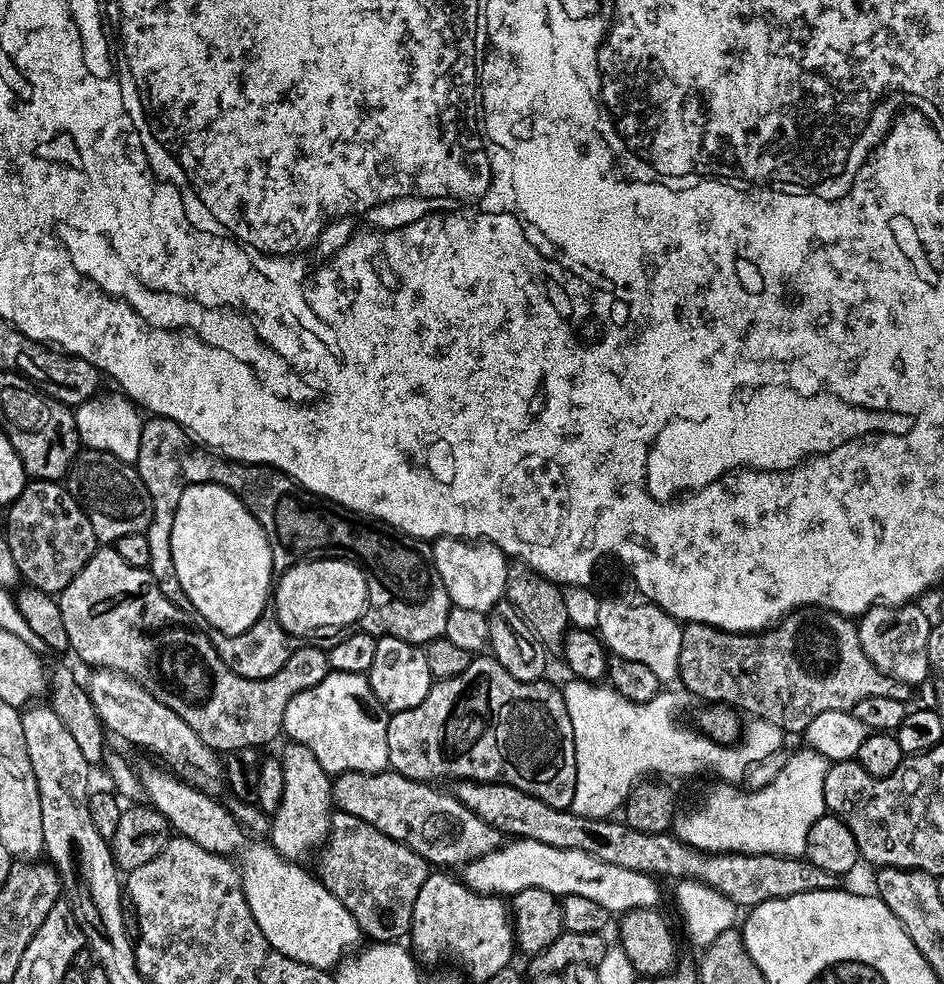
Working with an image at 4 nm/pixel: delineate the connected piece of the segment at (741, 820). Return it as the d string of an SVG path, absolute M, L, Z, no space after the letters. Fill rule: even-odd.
M807 746L801 747L801 752L793 751L786 766L783 767L782 772L768 786L763 786L761 789L754 789L747 791L743 787L737 786L732 782L716 782L712 789L704 796L704 804L700 804L697 808L692 808L689 812L681 811L675 817L674 835L682 842L689 844L691 848L697 848L700 852L745 852L746 854L778 854L779 856L791 856L793 858L800 858L805 855L807 835L810 834L810 828L824 815L826 809L824 806L824 783L826 782L826 774L828 773L829 761L825 760L824 756L815 752L812 748Z

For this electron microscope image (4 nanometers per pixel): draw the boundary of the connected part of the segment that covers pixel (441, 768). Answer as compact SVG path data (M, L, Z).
M477 655L470 662L470 666L466 666L466 670L462 670L462 674L458 674L458 678L435 681L431 690L426 694L426 698L422 698L422 702L418 702L418 706L414 706L410 710L393 712L388 716L388 725L386 726L388 768L411 780L425 782L440 782L436 780L444 780L447 776L462 780L493 780L496 784L509 784L518 790L526 790L526 794L534 794L534 798L542 798L542 802L546 802L555 808L571 809L574 790L576 789L574 726L570 726L570 714L566 710L563 691L559 687L555 688L554 685L548 683L547 679L535 680L534 682L518 682L518 678L514 678L514 674L505 670L491 655Z

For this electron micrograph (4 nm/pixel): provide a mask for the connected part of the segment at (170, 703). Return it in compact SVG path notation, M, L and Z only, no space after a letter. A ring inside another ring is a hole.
M100 546L81 572L58 596L61 620L65 623L71 651L84 664L92 664L93 669L108 669L121 672L136 680L158 702L174 710L206 747L217 753L239 753L241 748L259 749L260 744L268 744L281 735L284 715L290 698L310 686L318 686L330 671L328 654L322 647L308 644L305 648L293 647L290 658L278 674L265 680L242 678L239 671L227 668L222 661L216 660L216 648L196 628L184 625L186 612L163 596L147 568L126 566L126 562L115 547Z

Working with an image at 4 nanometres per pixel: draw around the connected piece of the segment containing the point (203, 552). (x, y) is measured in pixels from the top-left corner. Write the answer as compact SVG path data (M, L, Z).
M196 483L189 485L180 497L180 503L174 516L174 524L172 526L171 534L171 554L174 560L174 568L176 570L178 582L186 596L192 604L192 610L195 613L199 613L210 625L214 626L220 633L226 636L232 636L232 638L238 638L246 630L254 624L254 622L260 620L263 617L265 606L267 609L270 595L272 592L272 585L274 582L274 573L272 574L272 568L274 562L272 555L274 555L274 549L271 544L271 540L268 535L265 534L265 530L262 525L254 518L253 514L244 503L232 492L226 490L221 484L216 483Z

